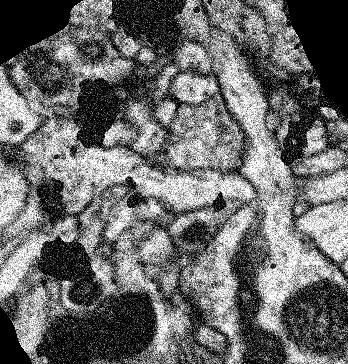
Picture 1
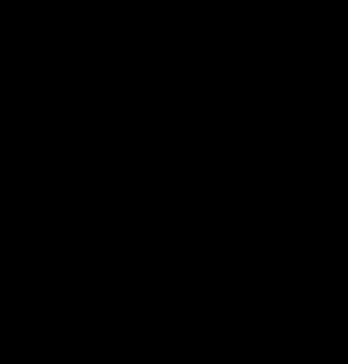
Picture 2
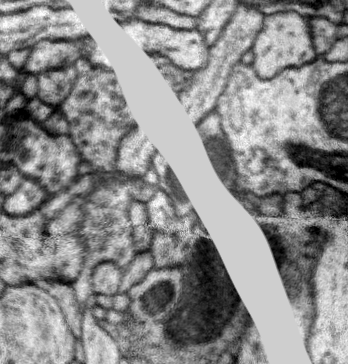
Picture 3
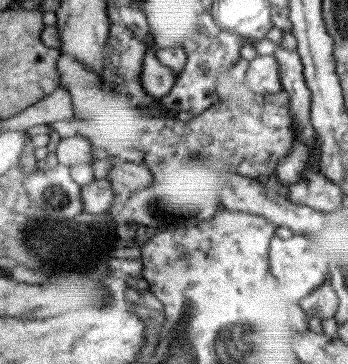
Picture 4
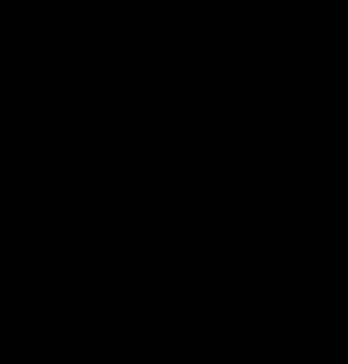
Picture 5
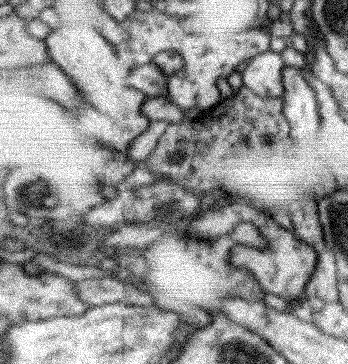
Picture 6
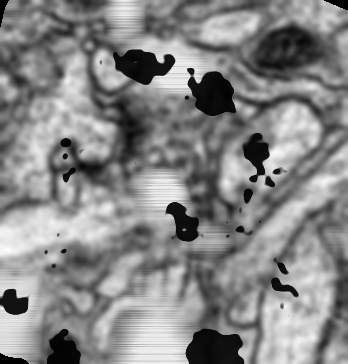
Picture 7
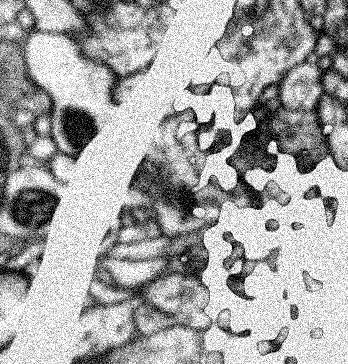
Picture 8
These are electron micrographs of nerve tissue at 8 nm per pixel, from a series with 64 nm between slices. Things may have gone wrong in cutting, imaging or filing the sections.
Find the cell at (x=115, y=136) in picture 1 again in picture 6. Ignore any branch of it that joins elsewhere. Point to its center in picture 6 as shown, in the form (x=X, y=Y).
(x=149, y=79)

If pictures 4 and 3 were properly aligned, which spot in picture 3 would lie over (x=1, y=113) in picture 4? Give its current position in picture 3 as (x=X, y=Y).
(x=70, y=346)

